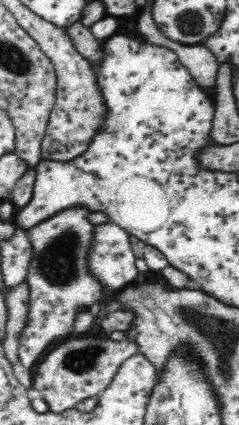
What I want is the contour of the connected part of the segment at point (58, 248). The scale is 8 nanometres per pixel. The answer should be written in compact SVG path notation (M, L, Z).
M73 207L28 229L33 259L27 275L30 286L30 318L22 335L19 360L25 371L34 370L50 343L73 333L74 315L81 306L90 306L104 298L101 286L86 272L85 256L95 225L89 221L91 211Z

